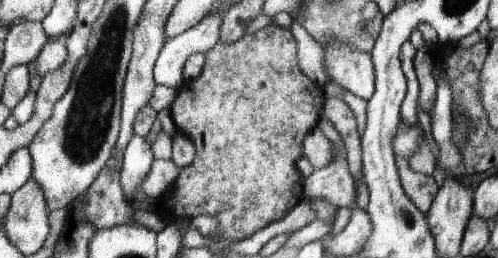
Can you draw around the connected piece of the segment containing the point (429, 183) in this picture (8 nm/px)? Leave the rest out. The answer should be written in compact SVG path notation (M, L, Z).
M395 156L394 158L404 194L412 200L414 206L417 206L422 214L428 214L439 189L434 177L413 172L408 165L408 160L402 156Z

